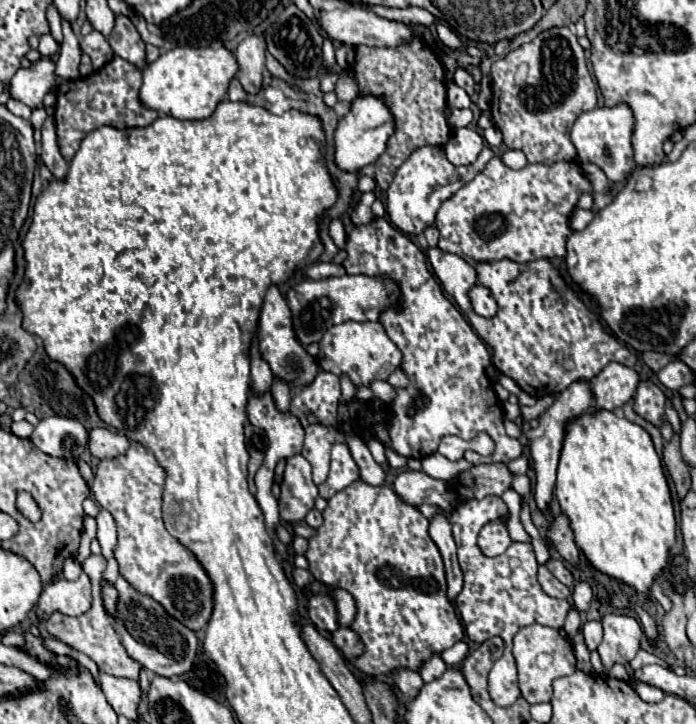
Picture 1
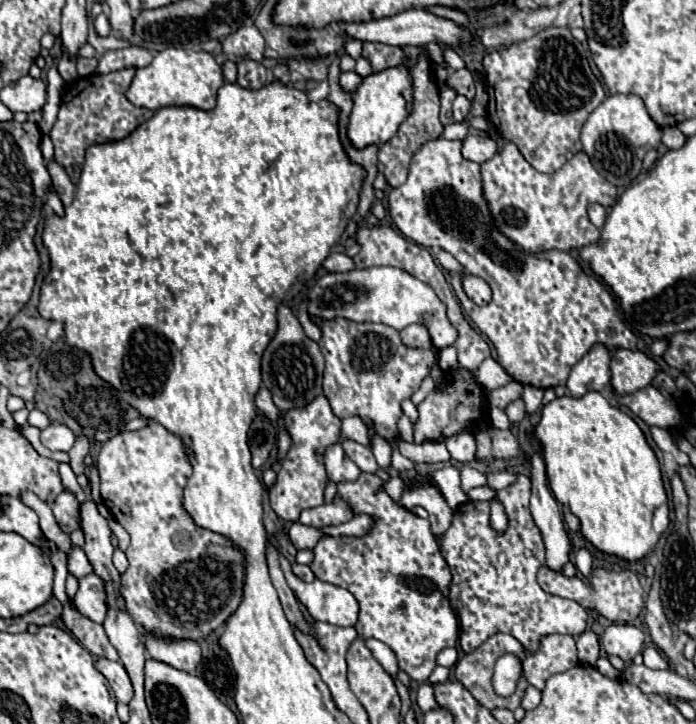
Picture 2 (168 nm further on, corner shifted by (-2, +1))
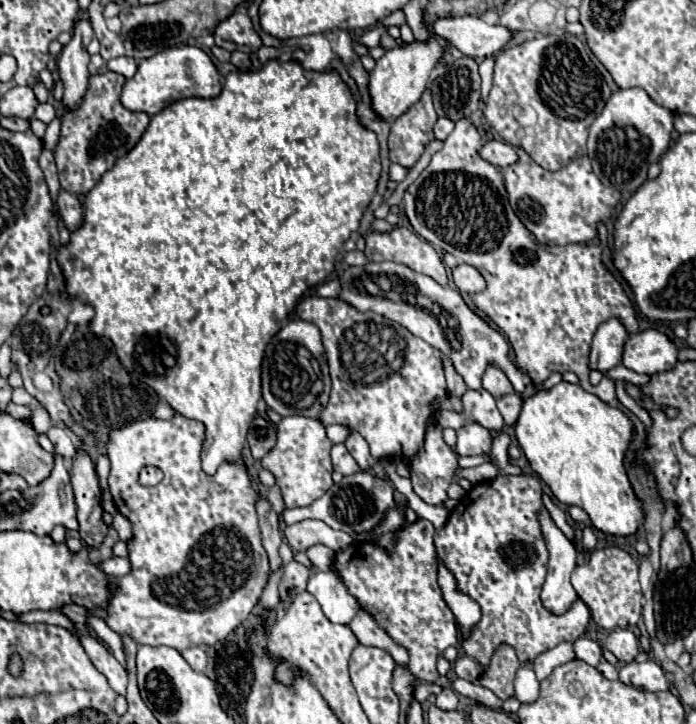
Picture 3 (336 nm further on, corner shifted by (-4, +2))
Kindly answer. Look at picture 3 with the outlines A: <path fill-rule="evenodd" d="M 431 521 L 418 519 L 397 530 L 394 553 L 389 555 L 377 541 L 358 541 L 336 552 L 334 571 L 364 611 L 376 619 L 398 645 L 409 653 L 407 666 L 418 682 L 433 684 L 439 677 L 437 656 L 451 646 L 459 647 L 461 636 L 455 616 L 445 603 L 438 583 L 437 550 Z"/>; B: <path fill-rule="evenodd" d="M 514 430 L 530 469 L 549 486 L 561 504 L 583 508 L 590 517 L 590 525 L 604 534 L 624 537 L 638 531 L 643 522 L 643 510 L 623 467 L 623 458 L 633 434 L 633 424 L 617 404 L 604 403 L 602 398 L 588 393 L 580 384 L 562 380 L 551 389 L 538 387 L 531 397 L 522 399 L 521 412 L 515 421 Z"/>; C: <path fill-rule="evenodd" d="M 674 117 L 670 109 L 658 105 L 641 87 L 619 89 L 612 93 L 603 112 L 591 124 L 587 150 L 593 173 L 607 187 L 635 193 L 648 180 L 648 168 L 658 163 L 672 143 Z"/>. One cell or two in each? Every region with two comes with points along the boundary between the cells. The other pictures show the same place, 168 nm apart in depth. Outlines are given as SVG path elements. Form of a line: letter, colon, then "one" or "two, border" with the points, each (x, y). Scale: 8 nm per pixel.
A: one
B: one
C: one

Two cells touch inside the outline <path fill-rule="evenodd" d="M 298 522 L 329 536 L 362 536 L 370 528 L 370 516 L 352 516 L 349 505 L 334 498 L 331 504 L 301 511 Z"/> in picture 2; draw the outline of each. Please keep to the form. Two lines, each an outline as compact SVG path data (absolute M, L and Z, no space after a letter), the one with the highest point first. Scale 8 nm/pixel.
M336 497L331 504L324 503L316 508L301 511L298 522L319 529L324 526L339 526L348 522L352 517L349 505Z
M353 516L348 522L339 526L324 526L319 528L321 533L329 536L362 536L370 528L370 516Z

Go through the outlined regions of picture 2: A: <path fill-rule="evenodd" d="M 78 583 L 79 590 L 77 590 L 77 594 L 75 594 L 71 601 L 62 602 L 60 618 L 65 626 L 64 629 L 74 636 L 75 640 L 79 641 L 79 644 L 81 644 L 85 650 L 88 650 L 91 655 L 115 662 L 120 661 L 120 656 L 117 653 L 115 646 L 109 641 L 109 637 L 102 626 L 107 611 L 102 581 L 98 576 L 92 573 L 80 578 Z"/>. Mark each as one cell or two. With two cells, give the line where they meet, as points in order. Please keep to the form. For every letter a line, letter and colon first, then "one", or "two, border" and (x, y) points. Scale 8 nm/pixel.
A: two, border (71, 601), (71, 604), (78, 611), (101, 624)

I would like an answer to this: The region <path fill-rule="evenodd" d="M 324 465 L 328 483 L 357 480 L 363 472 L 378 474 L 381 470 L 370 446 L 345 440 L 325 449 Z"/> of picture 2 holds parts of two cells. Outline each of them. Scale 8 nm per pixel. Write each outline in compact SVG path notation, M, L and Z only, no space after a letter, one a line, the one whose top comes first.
M345 440L341 441L341 443L346 456L353 460L362 473L378 474L381 469L377 465L377 461L375 461L375 456L373 456L370 446L362 446L362 444L353 440Z
M341 442L326 448L323 457L328 483L337 485L340 482L357 480L362 474L353 460L346 456Z

